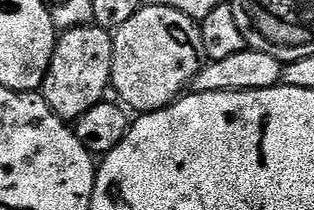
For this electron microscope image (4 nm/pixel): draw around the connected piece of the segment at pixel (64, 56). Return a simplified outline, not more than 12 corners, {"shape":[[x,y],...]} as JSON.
{"shape":[[95,24],[63,31],[42,93],[75,120],[105,101],[112,39]]}

